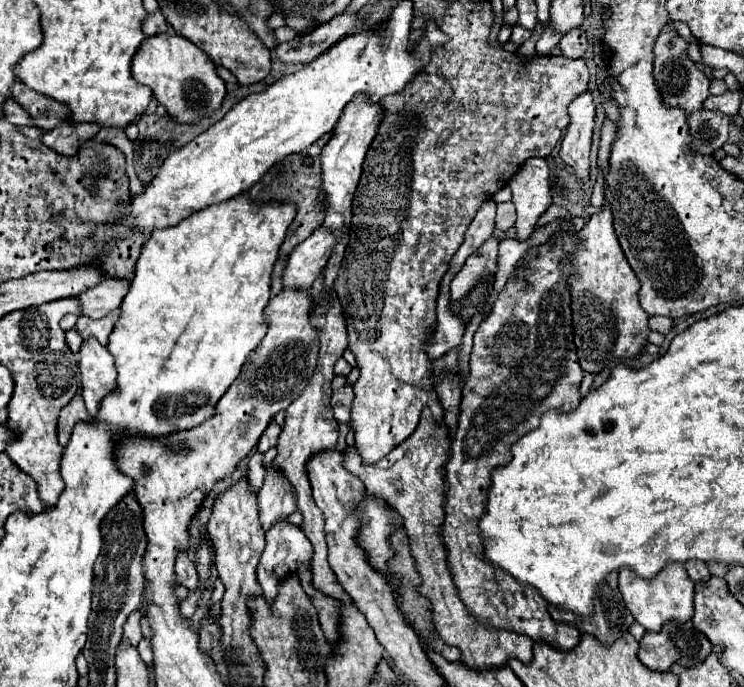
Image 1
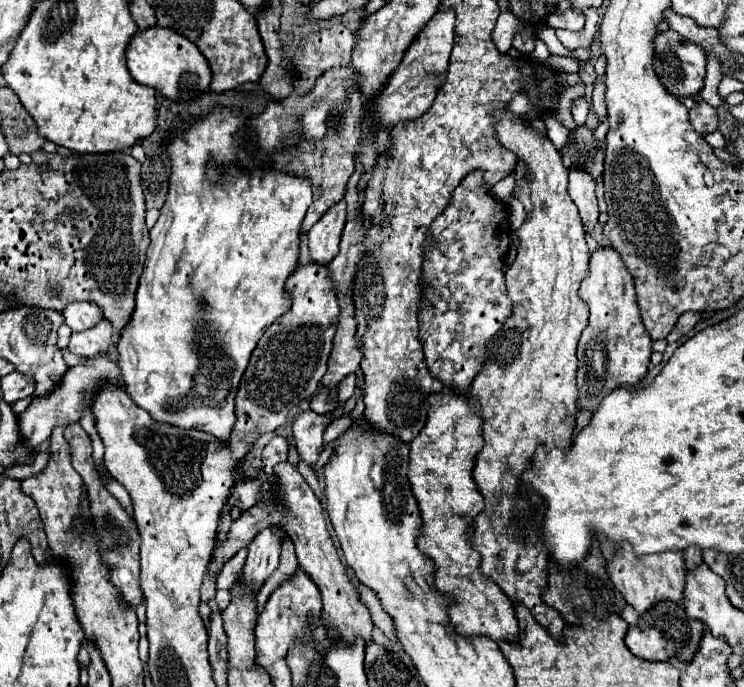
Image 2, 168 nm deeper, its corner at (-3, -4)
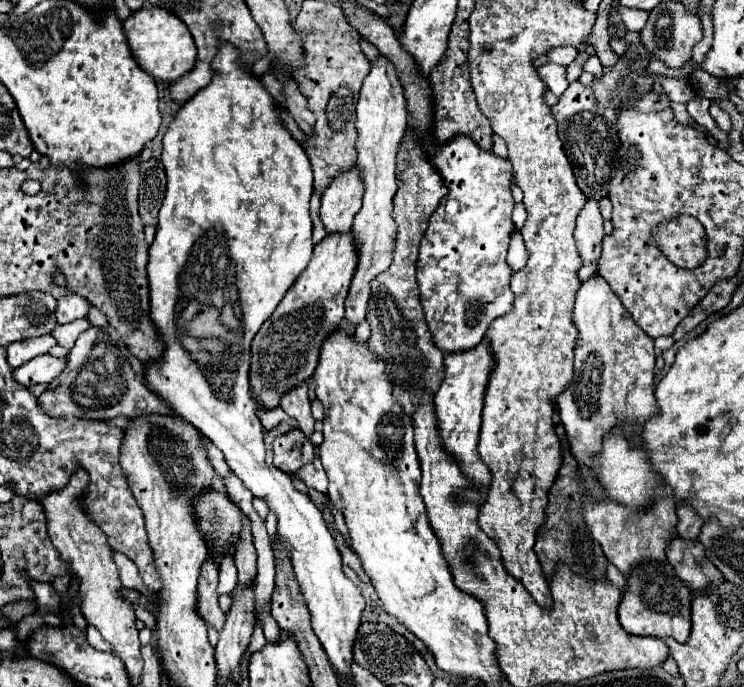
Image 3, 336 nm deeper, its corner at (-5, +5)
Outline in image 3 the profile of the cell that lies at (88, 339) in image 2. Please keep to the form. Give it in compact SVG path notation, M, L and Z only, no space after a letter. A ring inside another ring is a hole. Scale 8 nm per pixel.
M83 318L83 320L75 320L75 322L69 322L69 324L57 324L55 330L49 332L49 334L57 340L59 346L71 350L73 344L75 344L75 340L77 340L77 336L79 336L85 328L89 328L89 320L87 320L87 318Z

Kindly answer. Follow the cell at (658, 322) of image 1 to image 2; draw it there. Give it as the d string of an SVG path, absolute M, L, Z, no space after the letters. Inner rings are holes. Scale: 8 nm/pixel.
M687 313L687 315L679 317L679 321L677 321L677 325L673 327L673 331L667 335L667 341L669 341L669 343L679 341L683 335L687 335L687 333L695 327L695 323L697 323L699 319L701 319L699 313Z

